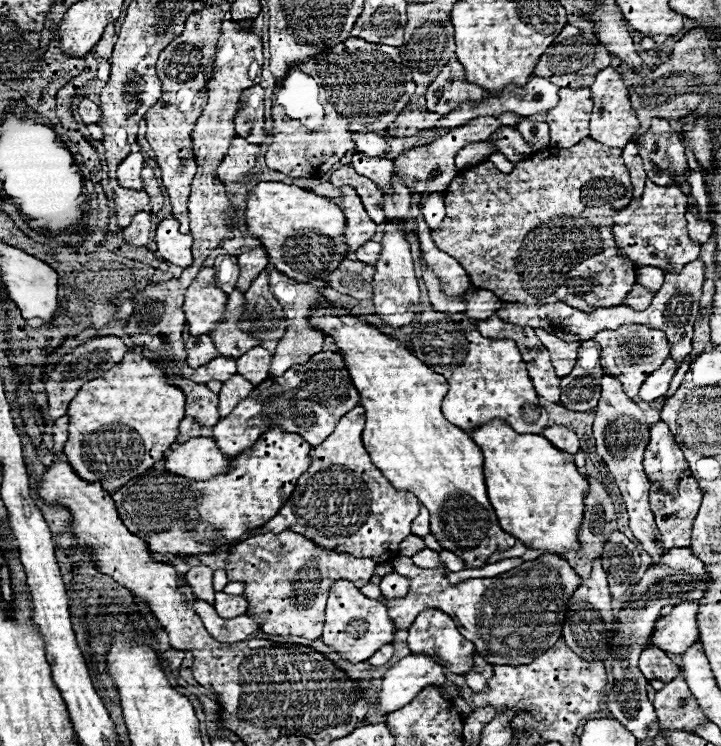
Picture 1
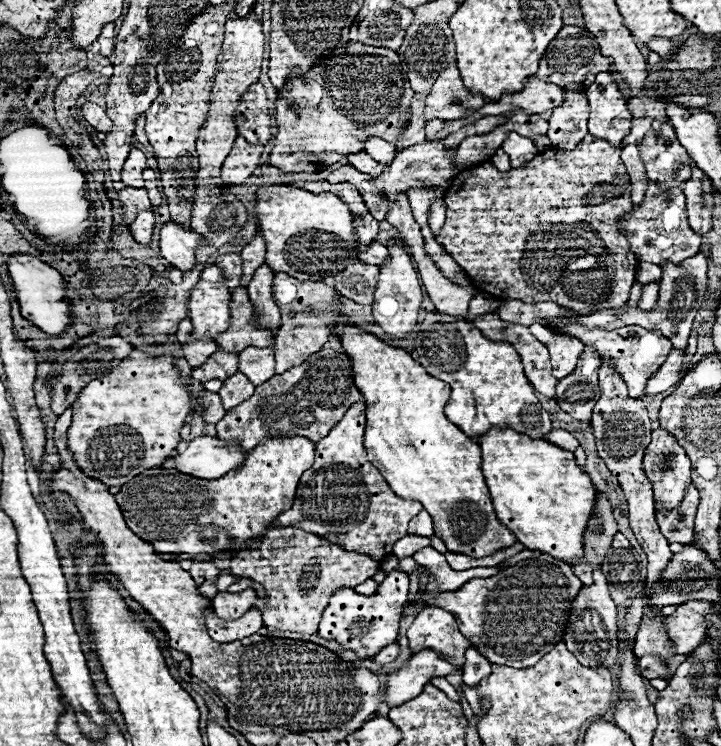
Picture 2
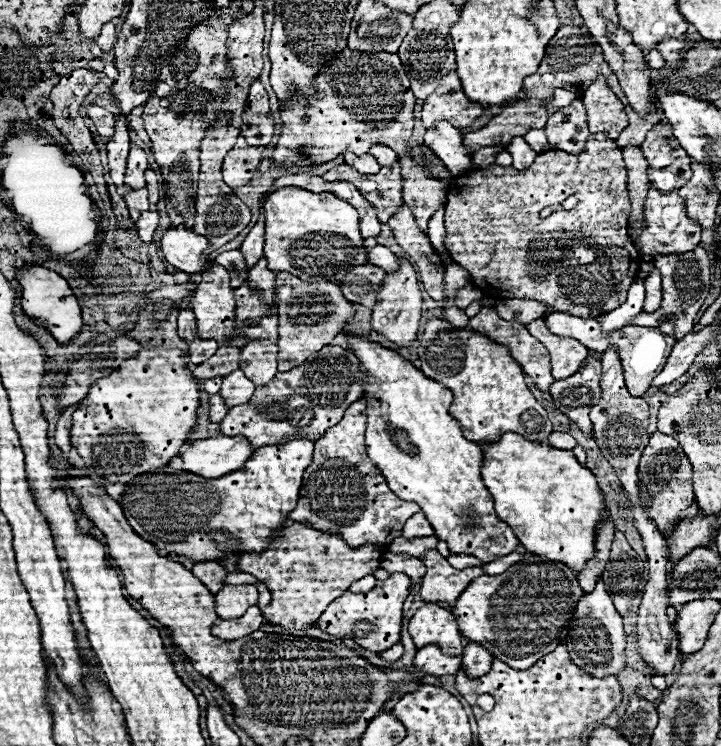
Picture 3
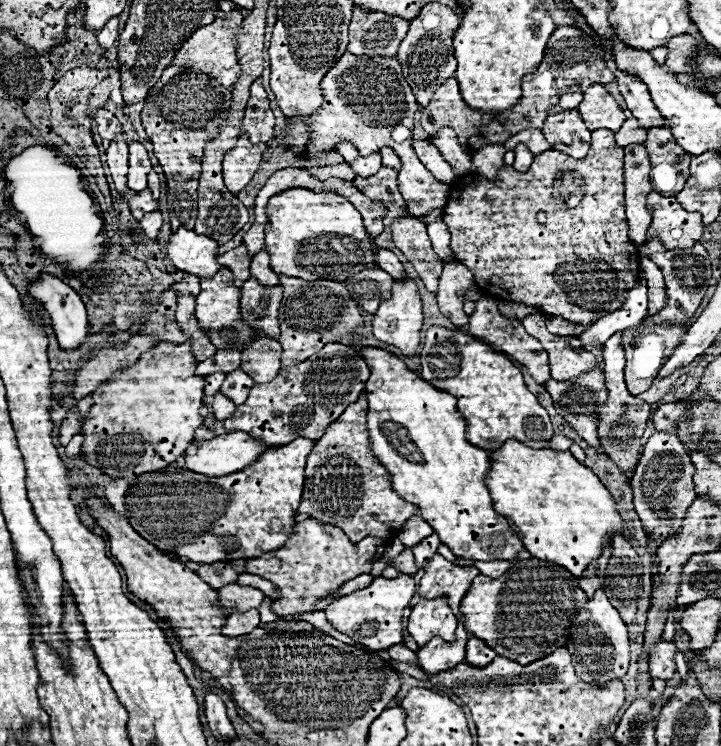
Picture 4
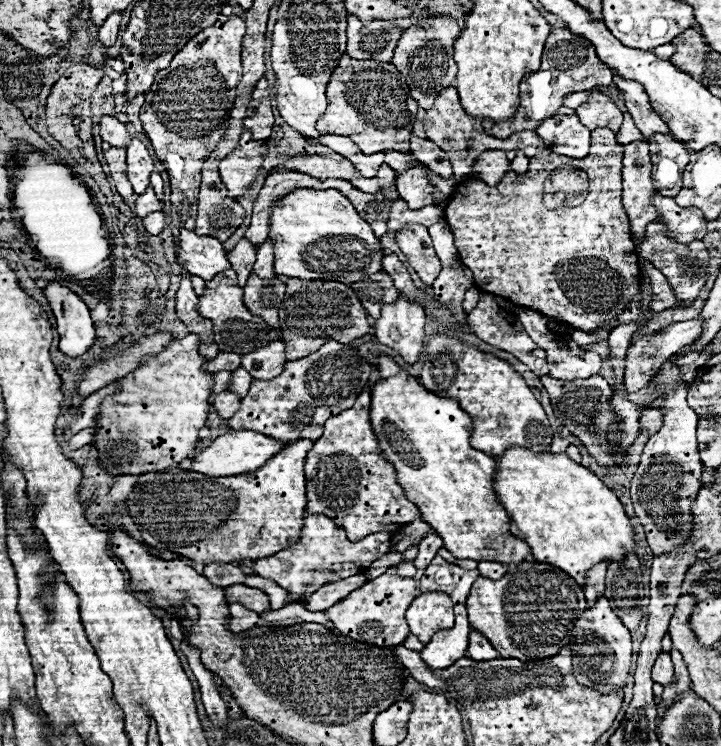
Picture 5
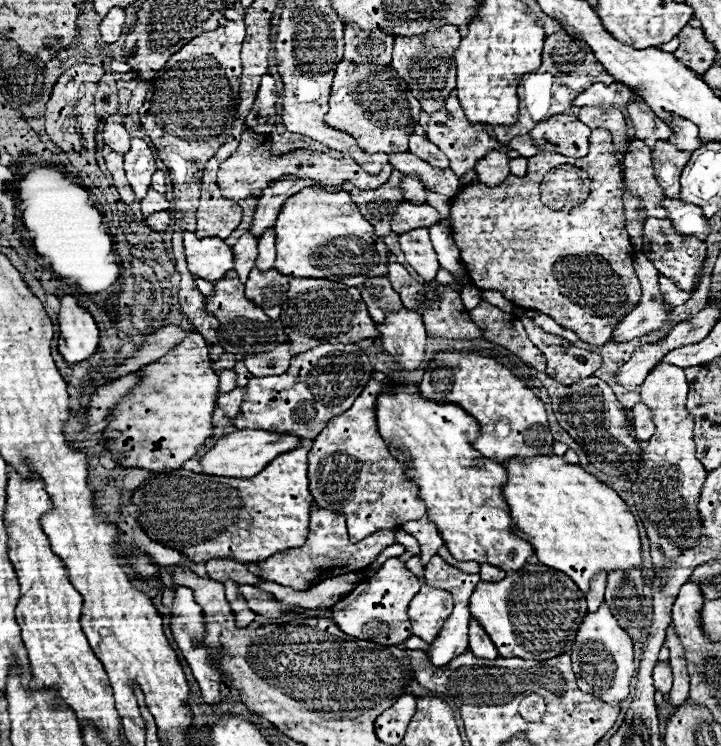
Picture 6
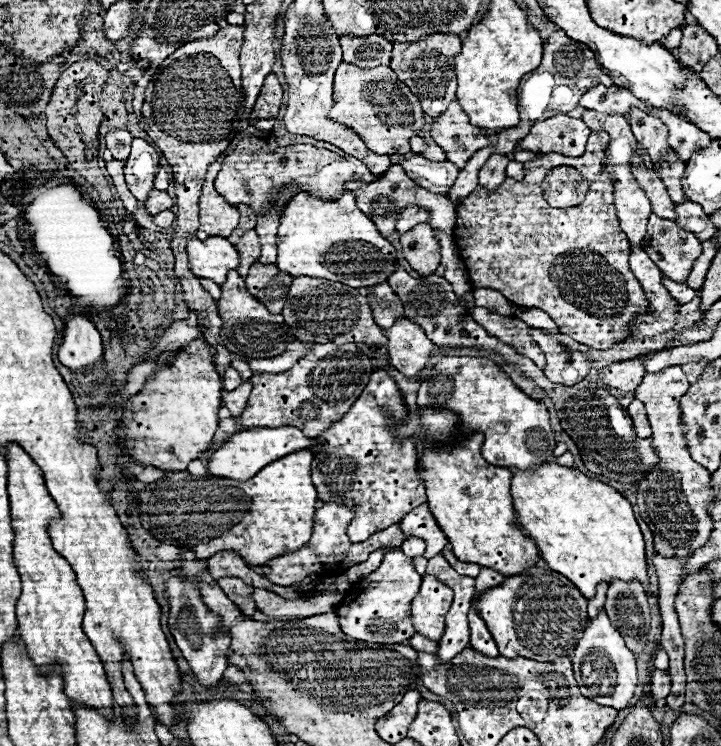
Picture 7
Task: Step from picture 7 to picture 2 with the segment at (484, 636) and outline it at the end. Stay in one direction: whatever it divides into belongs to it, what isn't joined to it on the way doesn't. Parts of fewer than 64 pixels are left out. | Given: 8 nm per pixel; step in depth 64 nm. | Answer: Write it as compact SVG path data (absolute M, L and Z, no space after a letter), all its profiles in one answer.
M470 648L466 652L466 666L462 672L464 672L464 684L474 688L480 684L480 680L490 676L492 664L484 656L480 656L480 652L476 648Z

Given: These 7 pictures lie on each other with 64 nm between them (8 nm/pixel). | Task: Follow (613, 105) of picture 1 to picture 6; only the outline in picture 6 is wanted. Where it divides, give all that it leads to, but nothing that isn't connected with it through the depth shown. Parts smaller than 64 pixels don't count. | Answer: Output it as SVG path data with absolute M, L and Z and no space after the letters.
M582 106L578 116L580 116L580 122L588 124L588 128L592 128L592 130L596 130L596 128L610 130L614 136L614 146L620 150L620 154L624 154L624 148L628 148L630 140L624 136L626 122L618 108L614 108L614 106L606 106L606 108Z

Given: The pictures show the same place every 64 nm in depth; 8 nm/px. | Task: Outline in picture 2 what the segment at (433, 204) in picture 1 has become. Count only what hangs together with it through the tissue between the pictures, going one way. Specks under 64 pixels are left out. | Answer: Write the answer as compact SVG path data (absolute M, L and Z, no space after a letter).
M442 200L434 202L434 206L430 206L428 222L430 222L430 230L432 230L434 234L436 234L436 232L440 232L442 224L444 224L444 202L442 202Z

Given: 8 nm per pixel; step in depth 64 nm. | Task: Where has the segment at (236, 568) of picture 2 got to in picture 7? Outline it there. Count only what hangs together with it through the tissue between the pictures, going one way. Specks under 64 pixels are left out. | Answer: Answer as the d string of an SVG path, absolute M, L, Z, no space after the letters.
M328 502L328 504L320 506L314 514L314 526L312 526L312 536L310 536L308 544L296 552L288 552L288 554L276 556L270 562L266 562L264 564L264 566L268 566L266 578L280 586L292 586L296 582L302 582L308 574L318 574L320 578L330 576L330 568L332 568L332 576L338 576L338 574L344 574L344 570L352 568L354 564L368 560L368 556L382 546L402 546L400 524L380 530L364 542L350 542L346 536L346 528L348 528L350 520L352 520L352 510L346 508L344 504Z

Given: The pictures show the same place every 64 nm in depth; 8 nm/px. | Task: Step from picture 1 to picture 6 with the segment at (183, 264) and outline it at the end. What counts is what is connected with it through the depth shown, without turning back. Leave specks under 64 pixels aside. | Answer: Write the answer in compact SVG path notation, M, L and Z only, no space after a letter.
M184 232L184 256L188 270L194 276L216 282L234 268L232 248L220 238L196 238L194 232Z

